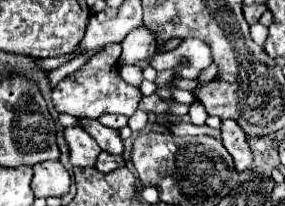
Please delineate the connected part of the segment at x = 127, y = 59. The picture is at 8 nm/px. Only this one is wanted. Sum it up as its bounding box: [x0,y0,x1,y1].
[122,26,158,64]

